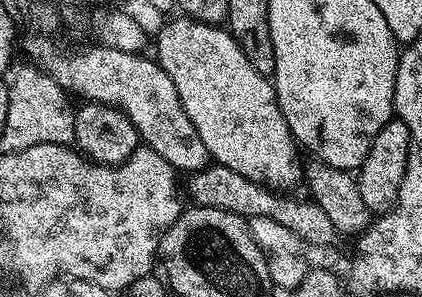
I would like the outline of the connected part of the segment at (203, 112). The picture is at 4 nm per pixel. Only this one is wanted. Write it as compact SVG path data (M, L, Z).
M178 16L174 23L171 21L159 31L156 41L156 61L164 72L168 72L168 76L172 76L172 84L176 84L176 92L184 104L184 112L188 112L188 120L192 120L200 140L204 140L204 148L208 148L211 159L217 165L232 168L232 172L240 172L240 176L248 176L248 180L265 184L274 192L303 177L304 162L298 159L300 147L288 128L288 120L284 120L284 112L278 106L273 81L248 64L248 56L240 52L229 29L221 25L206 26L203 22Z

